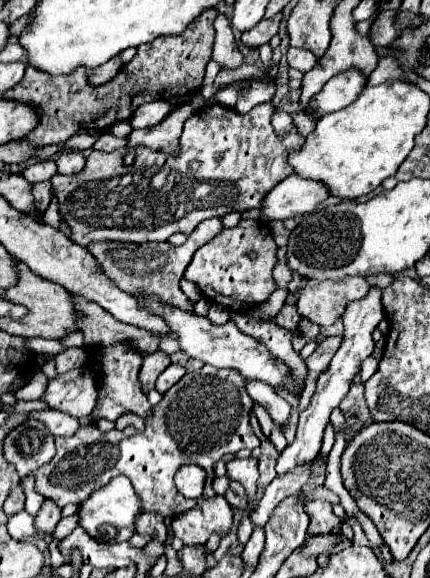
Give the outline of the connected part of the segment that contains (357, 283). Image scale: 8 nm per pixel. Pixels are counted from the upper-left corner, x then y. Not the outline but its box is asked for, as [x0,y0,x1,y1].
[296,278,370,326]

